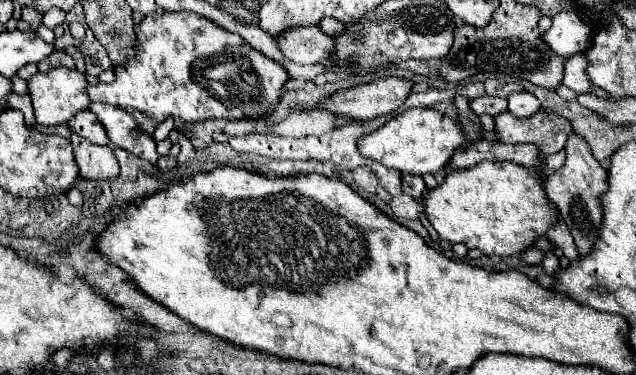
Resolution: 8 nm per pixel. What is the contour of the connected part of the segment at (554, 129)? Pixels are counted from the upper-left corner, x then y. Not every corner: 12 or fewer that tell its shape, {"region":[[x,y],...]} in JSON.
{"region":[[545,110],[495,118],[499,142],[535,144],[547,158],[565,148],[573,126]]}

